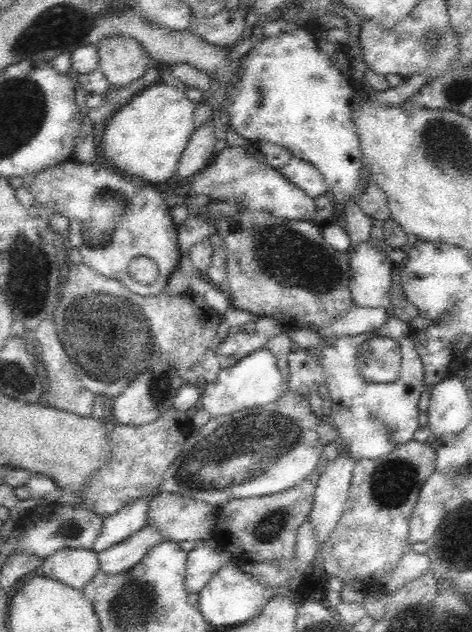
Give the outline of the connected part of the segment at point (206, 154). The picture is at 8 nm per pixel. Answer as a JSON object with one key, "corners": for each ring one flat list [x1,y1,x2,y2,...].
{"corners":[[214,125,202,126,190,135,188,144,179,158,178,167,176,167,175,177,180,180,182,178,190,178,194,174,201,172,209,166,212,154,214,154,217,141,216,133,214,133]]}

